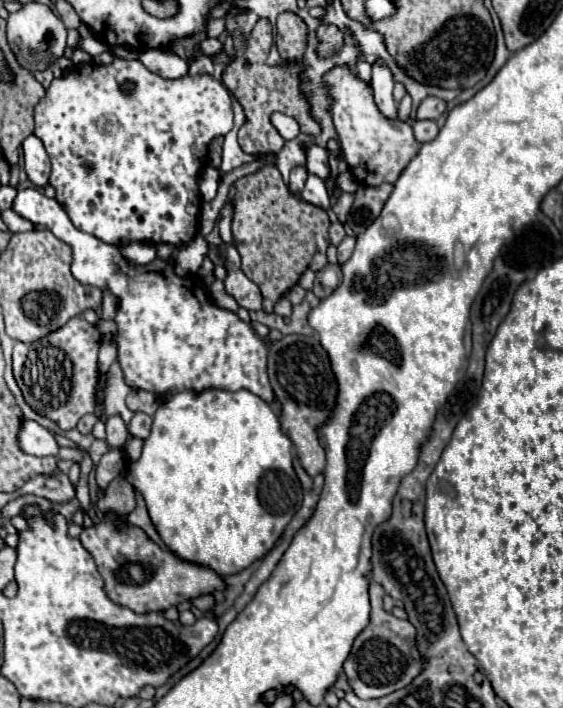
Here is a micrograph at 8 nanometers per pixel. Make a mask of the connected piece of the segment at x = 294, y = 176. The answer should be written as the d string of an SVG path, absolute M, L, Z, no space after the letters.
M298 166L298 168L294 168L292 170L292 174L290 174L290 180L288 180L288 190L290 190L290 194L300 194L302 192L302 188L304 188L304 182L306 182L306 176L308 176L308 172L306 172L306 168L304 166Z

